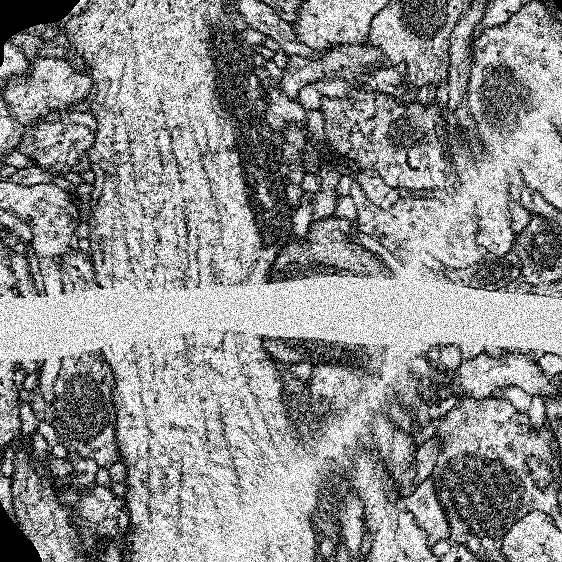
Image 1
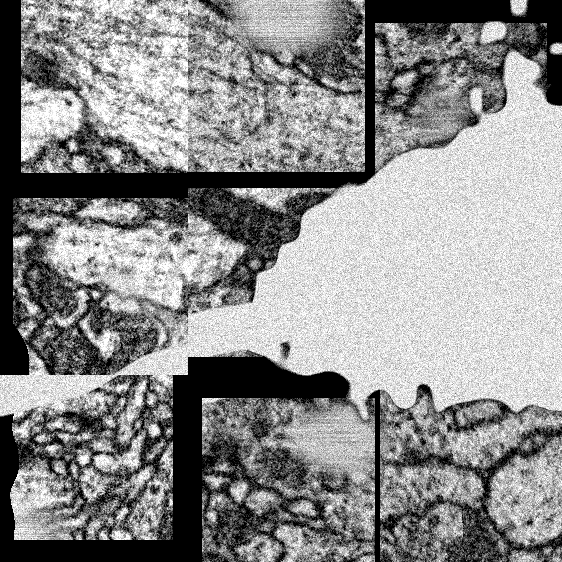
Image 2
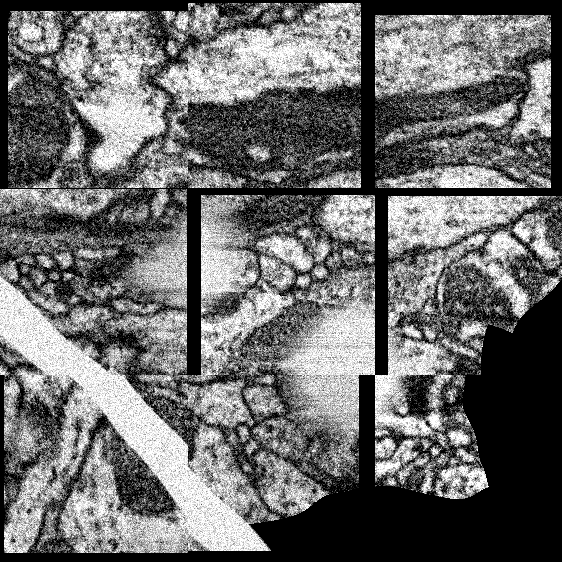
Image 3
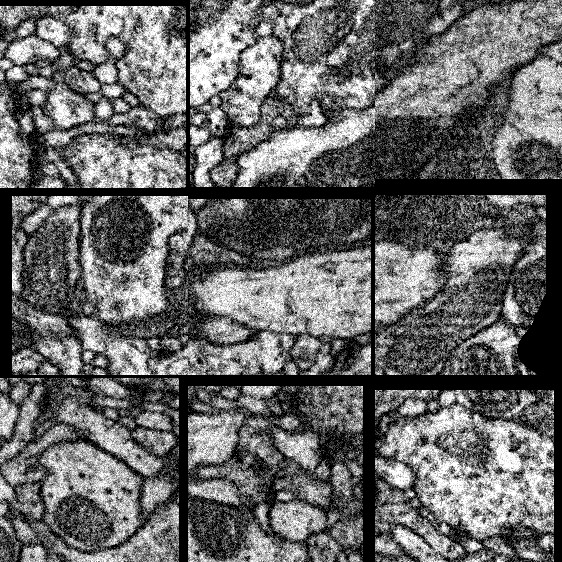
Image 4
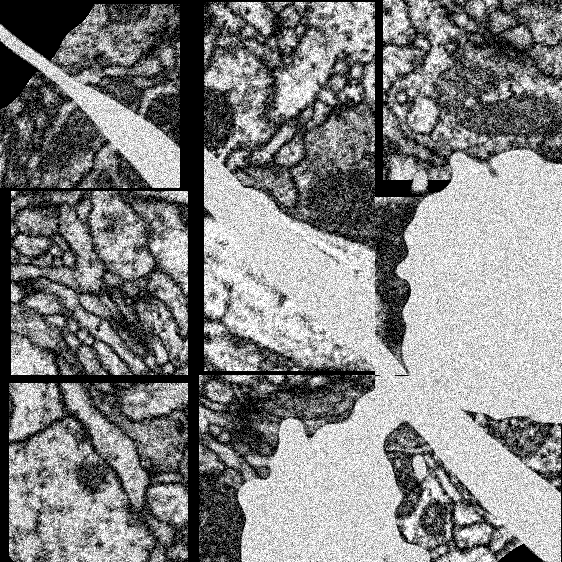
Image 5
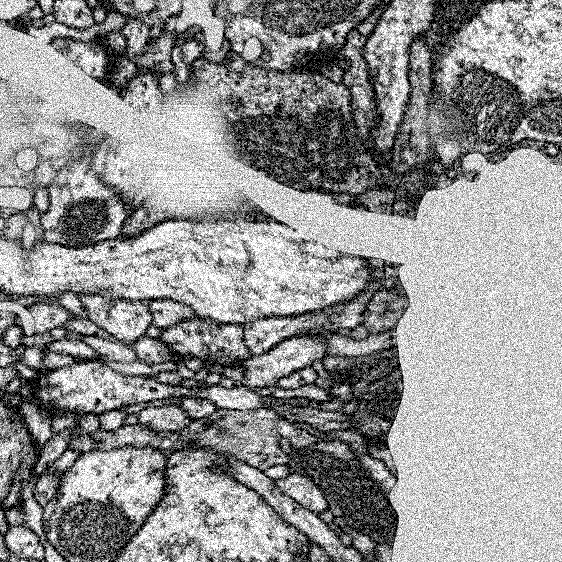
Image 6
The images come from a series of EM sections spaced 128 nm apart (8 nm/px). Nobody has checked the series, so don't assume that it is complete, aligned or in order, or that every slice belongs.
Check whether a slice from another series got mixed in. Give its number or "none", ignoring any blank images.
none

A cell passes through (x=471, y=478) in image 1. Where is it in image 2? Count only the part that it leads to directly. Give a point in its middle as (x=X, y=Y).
(x=69, y=354)

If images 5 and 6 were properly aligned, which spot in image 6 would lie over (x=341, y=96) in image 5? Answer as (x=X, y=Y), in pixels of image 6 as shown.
(x=187, y=79)

